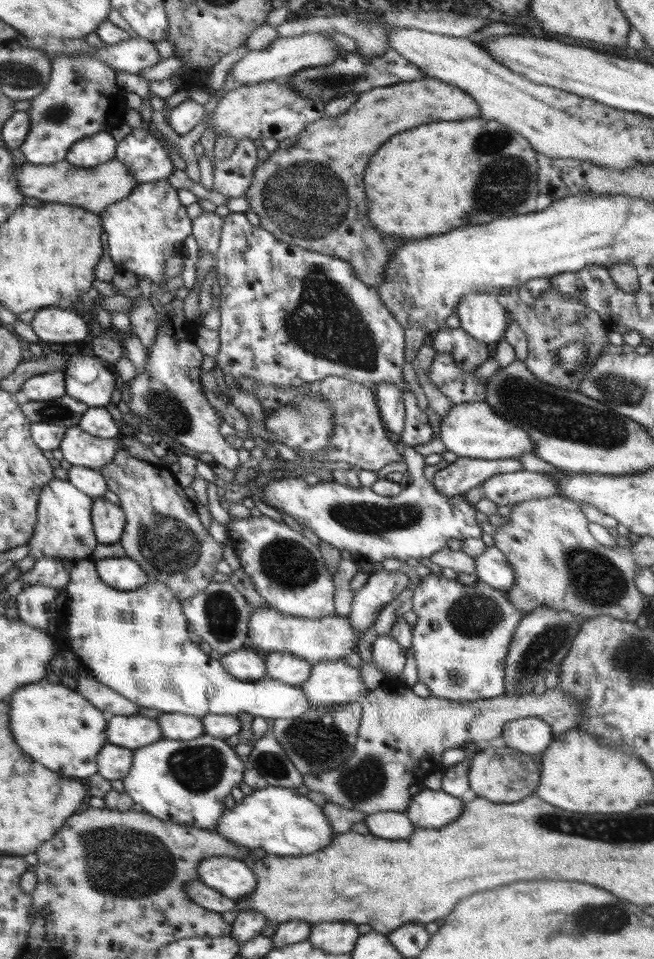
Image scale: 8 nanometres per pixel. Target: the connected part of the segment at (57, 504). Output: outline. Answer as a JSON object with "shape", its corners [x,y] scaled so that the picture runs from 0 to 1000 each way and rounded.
{"shape":[[[86,498],[63,514],[64,528],[58,528],[57,532],[58,557],[50,557],[52,565],[41,565],[43,578],[54,584],[66,580],[99,583],[107,586],[136,582],[153,566],[141,544],[141,531],[145,521],[128,512],[119,511],[106,502]]]}

